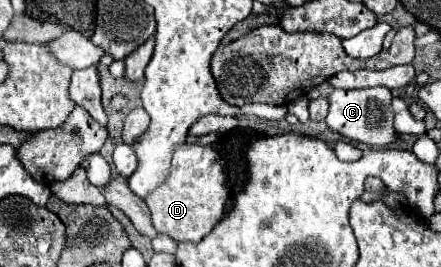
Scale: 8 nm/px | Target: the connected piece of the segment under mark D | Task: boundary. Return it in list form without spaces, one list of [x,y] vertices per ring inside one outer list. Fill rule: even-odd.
[[[183,143],[183,145],[179,145],[175,149],[167,181],[161,187],[157,187],[153,193],[149,193],[147,199],[145,199],[145,203],[151,209],[153,227],[159,233],[169,235],[175,241],[201,241],[205,235],[211,233],[211,229],[221,219],[221,215],[225,211],[227,197],[229,197],[229,191],[227,191],[227,185],[225,185],[225,169],[223,169],[223,161],[221,161],[219,153],[211,145],[201,147],[201,145]]]

